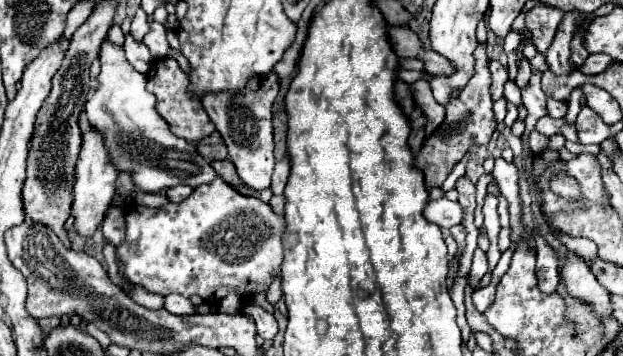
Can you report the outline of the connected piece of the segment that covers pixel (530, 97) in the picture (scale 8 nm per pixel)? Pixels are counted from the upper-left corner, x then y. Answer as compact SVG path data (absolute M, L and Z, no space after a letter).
M532 73L530 77L530 83L526 89L522 89L522 101L524 101L524 107L528 111L526 115L526 133L522 135L522 141L528 143L528 133L536 127L538 119L546 115L546 95L544 91L540 89L540 73Z

